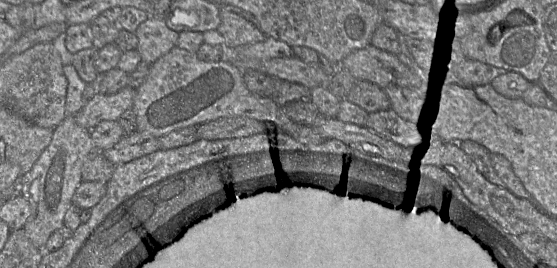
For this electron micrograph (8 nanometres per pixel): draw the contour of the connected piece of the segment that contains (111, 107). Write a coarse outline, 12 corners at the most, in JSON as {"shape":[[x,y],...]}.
{"shape":[[136,89],[96,94],[76,123],[91,131],[133,108]]}

